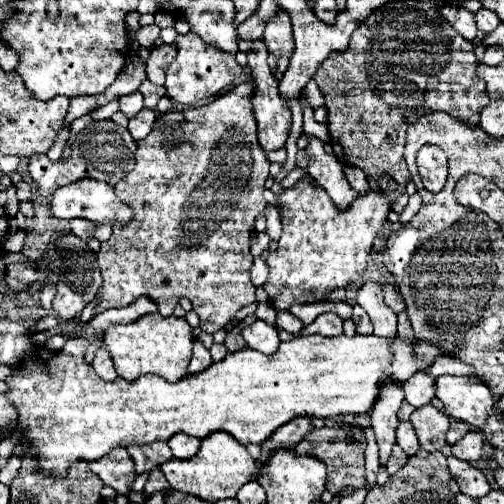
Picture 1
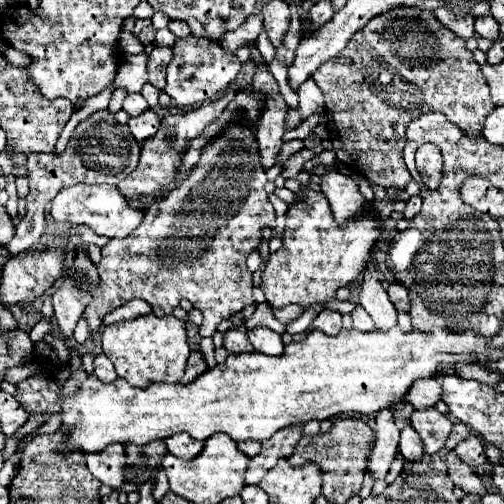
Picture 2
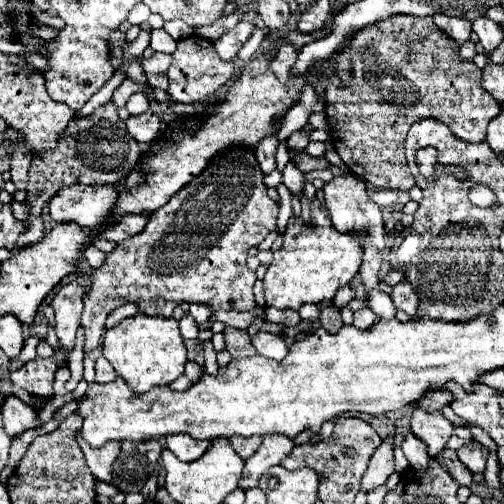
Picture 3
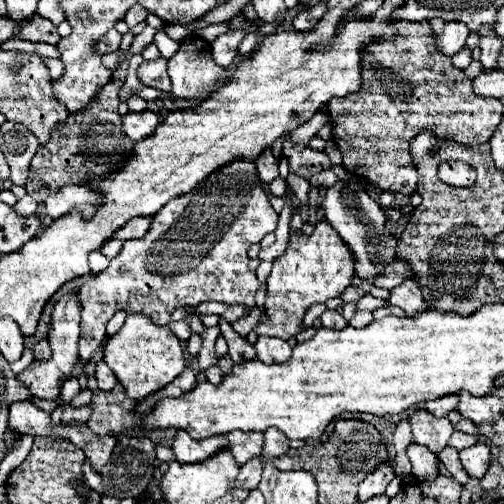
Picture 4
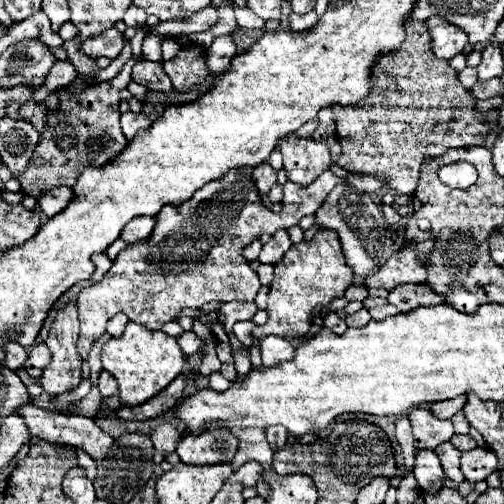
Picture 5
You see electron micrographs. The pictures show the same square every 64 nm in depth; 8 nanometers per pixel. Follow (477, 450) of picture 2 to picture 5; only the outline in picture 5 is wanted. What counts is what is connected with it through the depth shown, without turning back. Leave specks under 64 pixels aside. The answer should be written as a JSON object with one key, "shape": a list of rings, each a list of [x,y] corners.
{"shape":[[[474,448],[462,454],[462,472],[464,478],[472,484],[486,480],[492,472],[496,472],[496,454],[490,452],[488,448]]]}

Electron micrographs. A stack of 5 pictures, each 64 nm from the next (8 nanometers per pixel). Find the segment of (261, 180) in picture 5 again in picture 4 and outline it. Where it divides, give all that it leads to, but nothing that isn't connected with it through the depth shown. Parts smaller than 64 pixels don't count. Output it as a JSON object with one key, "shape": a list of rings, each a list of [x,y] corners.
{"shape":[[[266,150],[262,156],[256,158],[256,168],[258,168],[258,176],[264,184],[270,184],[278,176],[278,166],[276,166],[270,150]]]}

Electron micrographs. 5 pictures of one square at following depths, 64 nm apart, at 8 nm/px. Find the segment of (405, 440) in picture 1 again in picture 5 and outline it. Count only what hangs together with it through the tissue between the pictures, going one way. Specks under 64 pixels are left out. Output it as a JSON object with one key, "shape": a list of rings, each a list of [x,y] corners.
{"shape":[[[432,450],[416,452],[416,466],[412,472],[422,492],[438,492],[444,486],[444,470],[440,466],[438,456]]]}

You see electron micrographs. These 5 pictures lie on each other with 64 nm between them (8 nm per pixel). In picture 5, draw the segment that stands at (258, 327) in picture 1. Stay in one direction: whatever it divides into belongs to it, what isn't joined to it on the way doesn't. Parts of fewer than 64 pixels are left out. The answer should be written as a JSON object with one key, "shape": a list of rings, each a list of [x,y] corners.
{"shape":[[[268,336],[268,338],[260,340],[260,354],[262,354],[264,366],[272,368],[276,364],[292,360],[294,358],[294,346],[280,336]]]}

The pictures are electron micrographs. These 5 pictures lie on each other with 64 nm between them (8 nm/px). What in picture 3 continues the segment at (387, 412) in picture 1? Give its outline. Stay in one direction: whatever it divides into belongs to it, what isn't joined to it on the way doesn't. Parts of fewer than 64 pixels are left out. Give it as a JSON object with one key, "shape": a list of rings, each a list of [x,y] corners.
{"shape":[[[388,438],[382,442],[382,446],[374,452],[374,456],[370,458],[370,466],[366,470],[366,474],[362,476],[362,492],[370,492],[382,484],[386,484],[388,476],[394,472],[394,456],[392,456],[392,446],[394,446],[394,438]]]}

